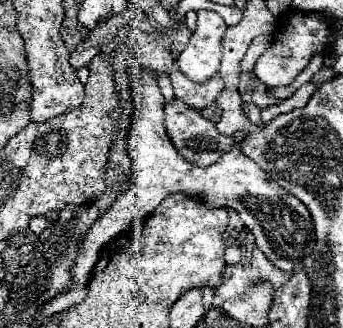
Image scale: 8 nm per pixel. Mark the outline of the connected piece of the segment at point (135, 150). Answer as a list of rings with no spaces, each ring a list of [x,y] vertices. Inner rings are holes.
[[[157,107],[155,111],[133,111],[131,125],[129,125],[129,141],[127,151],[133,157],[133,183],[113,204],[113,209],[105,211],[85,233],[79,255],[75,263],[71,265],[71,281],[65,289],[73,291],[79,285],[87,285],[93,275],[93,267],[99,261],[99,251],[115,239],[119,233],[128,231],[134,220],[142,222],[157,207],[159,201],[163,201],[171,193],[185,193],[189,197],[199,199],[207,207],[227,207],[241,213],[241,221],[247,229],[253,231],[257,247],[273,261],[277,267],[281,267],[287,273],[301,269],[301,259],[309,253],[309,239],[313,237],[313,219],[309,209],[297,201],[289,191],[283,187],[277,187],[277,183],[257,167],[249,157],[241,155],[239,143],[248,135],[239,131],[234,134],[234,146],[225,153],[219,161],[201,168],[185,163],[181,155],[177,155],[177,149],[173,143],[169,143],[169,137],[165,135],[163,125],[163,109]]]

